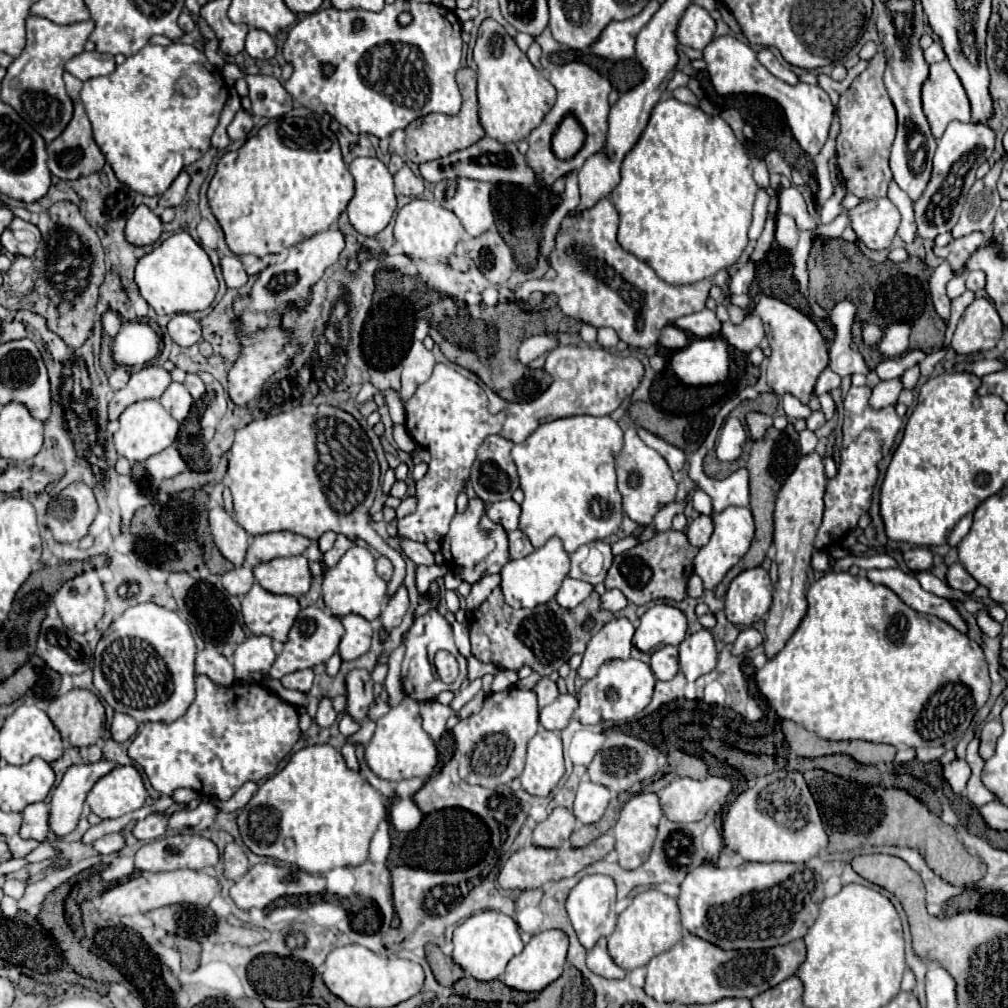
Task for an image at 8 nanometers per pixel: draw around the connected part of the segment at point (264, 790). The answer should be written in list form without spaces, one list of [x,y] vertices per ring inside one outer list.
[[[331,745],[303,747],[295,751],[289,763],[263,781],[251,801],[237,817],[243,843],[263,857],[293,863],[311,875],[325,875],[335,867],[357,867],[369,857],[369,843],[377,831],[377,825],[387,817],[387,807],[377,789],[373,789],[365,777],[353,773],[341,753]]]

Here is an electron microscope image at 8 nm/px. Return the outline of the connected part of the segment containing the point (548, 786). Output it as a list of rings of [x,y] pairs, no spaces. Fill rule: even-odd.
[[[539,729],[529,741],[527,763],[521,773],[523,789],[535,797],[547,797],[565,773],[559,733]]]

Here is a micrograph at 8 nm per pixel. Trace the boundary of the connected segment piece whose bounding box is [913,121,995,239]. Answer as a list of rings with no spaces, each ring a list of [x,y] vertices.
[[[959,121],[949,123],[943,137],[937,141],[931,179],[923,195],[913,203],[917,237],[935,239],[939,233],[947,233],[953,229],[967,199],[967,193],[975,183],[975,171],[983,161],[991,157],[993,147],[995,147],[995,131],[991,131],[989,125],[959,123]]]

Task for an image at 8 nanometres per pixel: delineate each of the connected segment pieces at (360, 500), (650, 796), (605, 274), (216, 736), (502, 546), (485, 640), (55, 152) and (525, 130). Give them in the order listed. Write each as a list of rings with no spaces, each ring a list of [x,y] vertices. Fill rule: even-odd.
[[[301,405],[287,413],[251,421],[247,427],[235,433],[235,441],[229,451],[227,475],[231,479],[229,489],[233,495],[235,521],[249,535],[291,531],[317,541],[325,531],[333,531],[347,537],[359,537],[375,547],[381,555],[389,557],[395,567],[395,573],[389,581],[387,599],[391,599],[403,585],[405,559],[399,551],[391,549],[369,525],[369,509],[379,489],[379,463],[367,435],[349,413],[331,405]]]
[[[639,793],[629,803],[625,803],[625,807],[617,819],[617,825],[613,827],[613,837],[617,841],[615,849],[619,853],[619,865],[623,869],[629,869],[629,871],[637,869],[639,865],[643,865],[649,859],[661,817],[663,817],[663,811],[659,805],[659,797],[655,793]]]
[[[599,199],[591,209],[569,213],[561,221],[555,237],[555,249],[549,255],[549,265],[557,271],[555,279],[528,280],[515,291],[517,301],[527,301],[533,292],[555,293],[565,315],[589,323],[593,327],[611,327],[629,347],[647,349],[659,341],[659,333],[675,319],[705,309],[711,281],[693,285],[669,285],[635,255],[623,251],[617,243],[619,215],[609,199]]]
[[[195,677],[195,689],[195,701],[185,711],[185,715],[171,723],[145,723],[129,745],[129,757],[143,767],[149,783],[161,795],[171,795],[175,789],[185,787],[225,801],[243,783],[261,783],[267,775],[273,775],[279,767],[279,761],[301,737],[297,709],[257,683],[233,683],[223,687],[213,685],[213,681],[207,677]]]
[[[469,499],[469,507],[465,513],[457,513],[451,521],[449,533],[441,541],[441,551],[447,561],[447,567],[467,583],[477,583],[481,577],[499,573],[501,567],[509,561],[509,549],[507,549],[507,533],[501,525],[489,521],[485,517],[487,503],[481,499]]]
[[[499,587],[491,591],[491,595],[469,615],[469,631],[471,631],[471,647],[473,657],[483,663],[493,663],[501,669],[519,671],[523,665],[529,665],[539,675],[549,675],[557,671],[563,663],[569,661],[571,655],[583,653],[587,641],[613,619],[611,611],[603,611],[599,607],[599,593],[593,591],[581,605],[575,609],[563,609],[557,601],[549,601],[537,605],[533,609],[513,609],[505,603]],[[587,617],[595,617],[595,627],[585,633],[581,629]]]
[[[65,73],[63,77],[65,77],[65,85],[67,85],[67,95],[73,101],[75,111],[73,111],[73,119],[69,121],[67,129],[55,141],[51,141],[47,145],[47,153],[49,153],[49,161],[47,163],[49,163],[49,171],[55,177],[65,179],[65,181],[71,181],[71,179],[79,179],[79,177],[85,177],[85,175],[91,175],[91,173],[101,171],[103,165],[105,165],[105,157],[103,157],[103,153],[99,151],[99,147],[97,147],[97,143],[93,139],[91,123],[89,123],[89,119],[85,115],[85,109],[83,109],[81,99],[79,99],[79,91],[81,91],[83,83],[77,77],[69,75],[69,73]]]
[[[485,19],[479,27],[479,37],[473,49],[477,63],[477,97],[479,119],[485,133],[499,143],[517,143],[541,125],[543,117],[555,103],[555,87],[545,73],[537,71],[527,55],[517,47],[513,37],[495,21]]]

